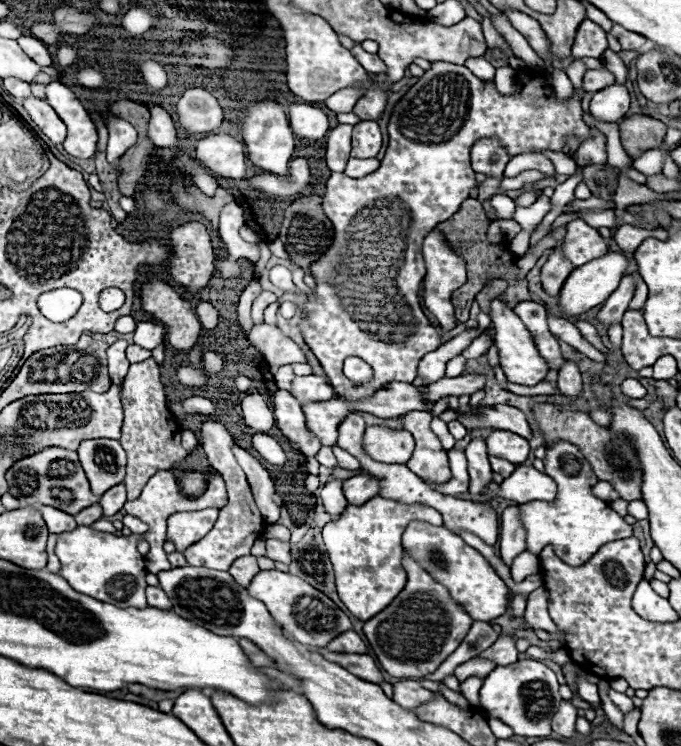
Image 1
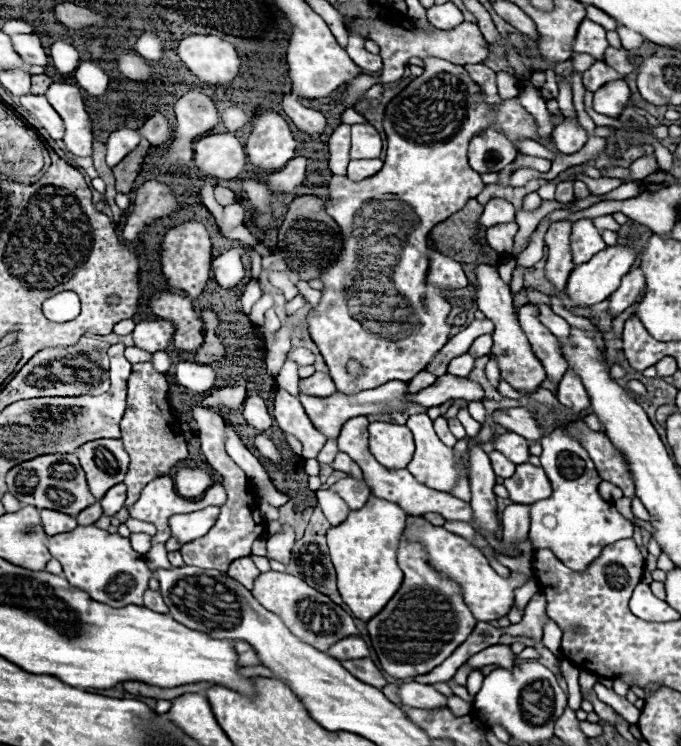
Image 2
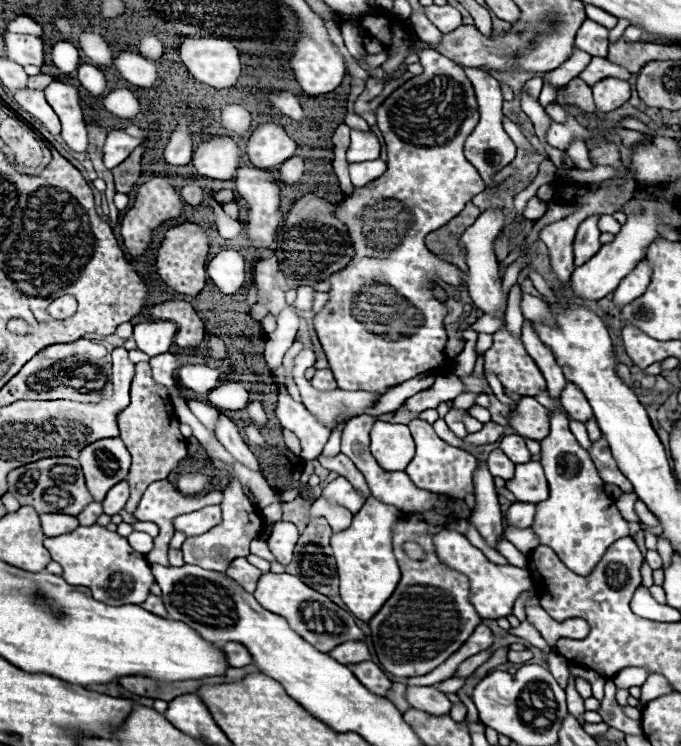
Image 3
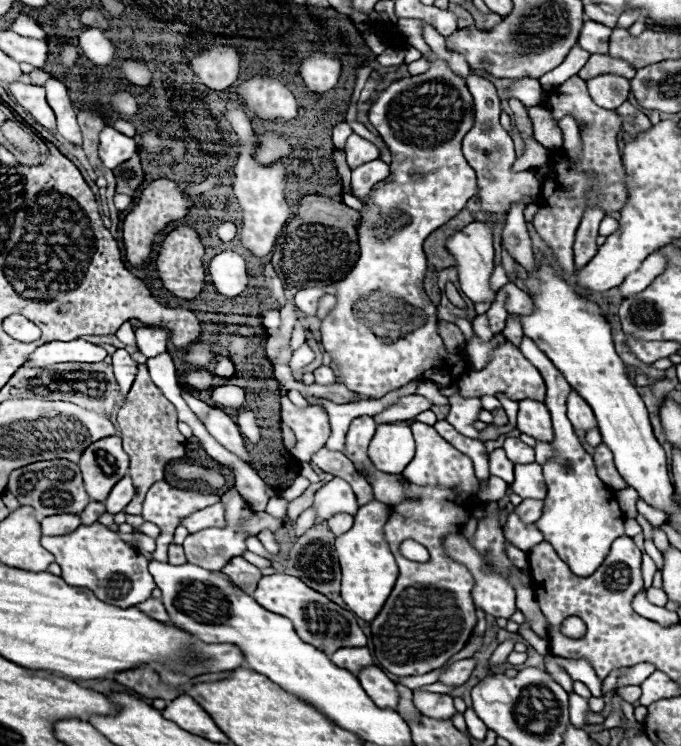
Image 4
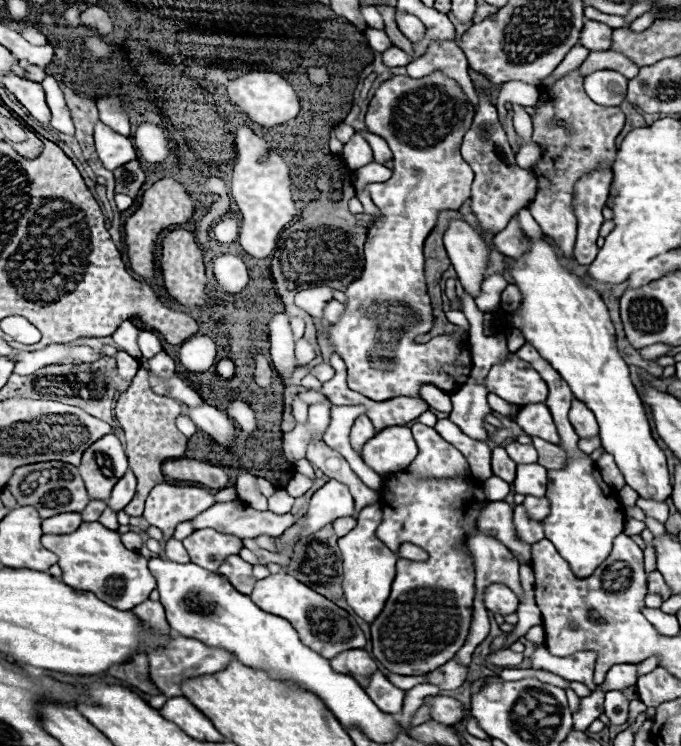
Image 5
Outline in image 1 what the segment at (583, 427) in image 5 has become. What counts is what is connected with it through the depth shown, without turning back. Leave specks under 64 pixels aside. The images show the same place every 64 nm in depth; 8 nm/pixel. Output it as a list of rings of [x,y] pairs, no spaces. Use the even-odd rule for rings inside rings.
[[[566,360],[562,364],[562,368],[558,370],[558,388],[564,396],[572,396],[576,398],[582,390],[582,378],[580,378],[580,370],[578,364],[574,360]]]

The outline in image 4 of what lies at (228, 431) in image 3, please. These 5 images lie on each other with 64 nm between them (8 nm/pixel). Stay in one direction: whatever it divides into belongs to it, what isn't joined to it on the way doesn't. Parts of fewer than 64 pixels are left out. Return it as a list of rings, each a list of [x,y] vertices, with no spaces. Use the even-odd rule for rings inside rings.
[[[212,408],[212,412],[206,416],[204,420],[204,426],[208,428],[208,432],[224,446],[228,448],[230,452],[238,454],[238,457],[243,461],[250,463],[251,458],[244,450],[244,440],[240,436],[240,430],[238,430],[238,424],[228,416],[224,414],[220,408]]]

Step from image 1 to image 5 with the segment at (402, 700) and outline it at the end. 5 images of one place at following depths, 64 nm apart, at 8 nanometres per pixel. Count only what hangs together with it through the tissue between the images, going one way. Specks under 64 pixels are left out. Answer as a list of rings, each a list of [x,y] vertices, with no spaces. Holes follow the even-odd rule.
[[[440,694],[426,696],[424,704],[428,704],[428,708],[430,708],[430,718],[440,724],[454,726],[456,722],[464,720],[464,716],[466,716],[466,712],[460,708],[460,702],[450,696],[440,696]]]

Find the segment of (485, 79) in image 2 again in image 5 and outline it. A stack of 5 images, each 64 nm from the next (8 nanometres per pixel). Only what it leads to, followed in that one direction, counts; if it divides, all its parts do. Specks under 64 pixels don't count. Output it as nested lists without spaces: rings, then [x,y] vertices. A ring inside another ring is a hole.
[[[476,90],[478,94],[478,108],[472,122],[472,128],[464,134],[462,142],[462,156],[472,166],[476,178],[472,184],[472,210],[478,216],[480,228],[486,232],[500,232],[506,228],[508,220],[534,198],[536,194],[536,178],[532,170],[524,170],[516,166],[514,152],[510,148],[508,136],[498,122],[498,110],[492,102],[492,96],[484,90]]]

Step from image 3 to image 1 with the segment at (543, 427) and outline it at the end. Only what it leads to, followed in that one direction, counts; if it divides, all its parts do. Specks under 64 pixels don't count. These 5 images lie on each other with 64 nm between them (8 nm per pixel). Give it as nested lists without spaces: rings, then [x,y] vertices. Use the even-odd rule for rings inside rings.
[[[494,404],[494,410],[488,412],[488,414],[472,414],[472,412],[466,412],[466,414],[460,414],[456,410],[456,420],[460,420],[468,430],[478,430],[478,428],[500,428],[500,430],[510,430],[510,432],[516,432],[524,438],[530,438],[532,432],[530,432],[530,424],[526,420],[526,416],[514,408],[514,406],[508,406],[508,404]]]

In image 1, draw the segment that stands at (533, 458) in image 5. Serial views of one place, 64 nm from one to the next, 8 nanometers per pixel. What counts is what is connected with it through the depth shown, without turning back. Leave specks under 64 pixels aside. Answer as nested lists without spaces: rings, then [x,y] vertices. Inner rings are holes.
[[[494,430],[486,438],[486,444],[488,444],[488,454],[490,456],[506,458],[514,464],[522,464],[530,454],[528,440],[514,434],[514,432],[508,432],[508,430]]]

